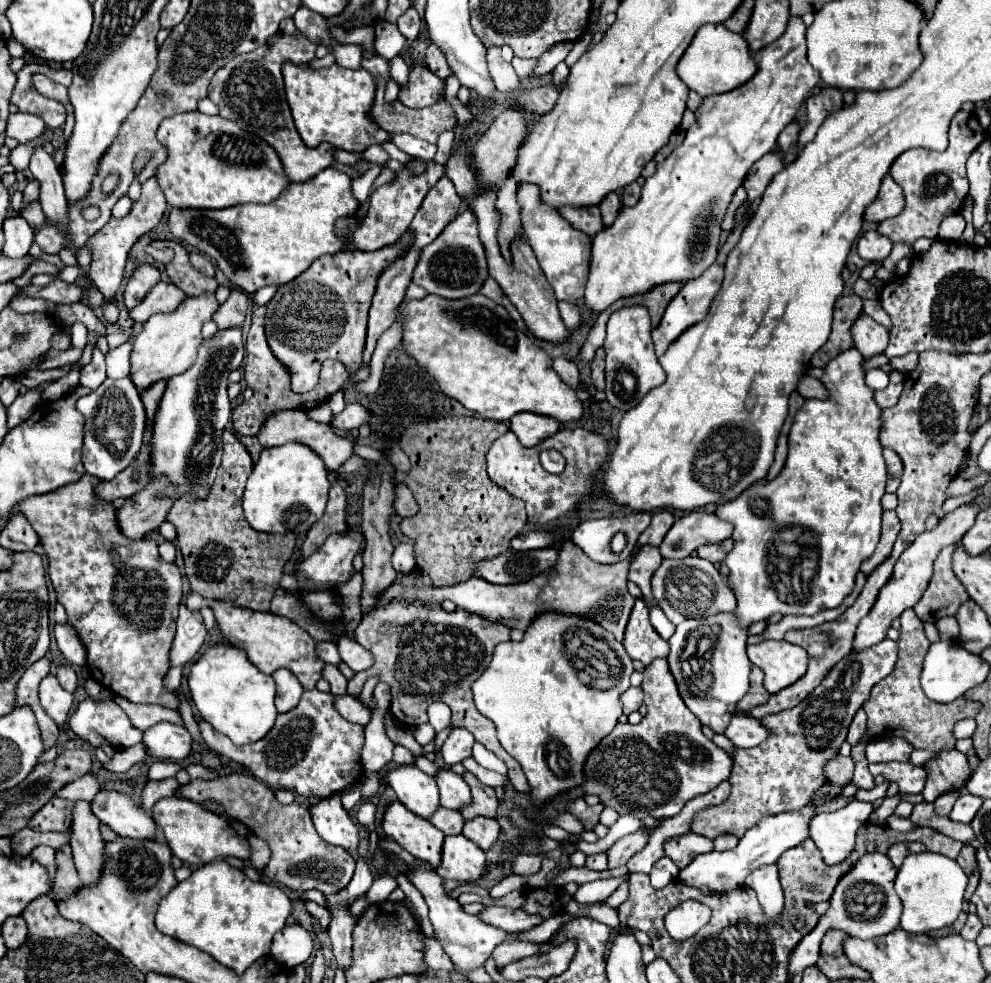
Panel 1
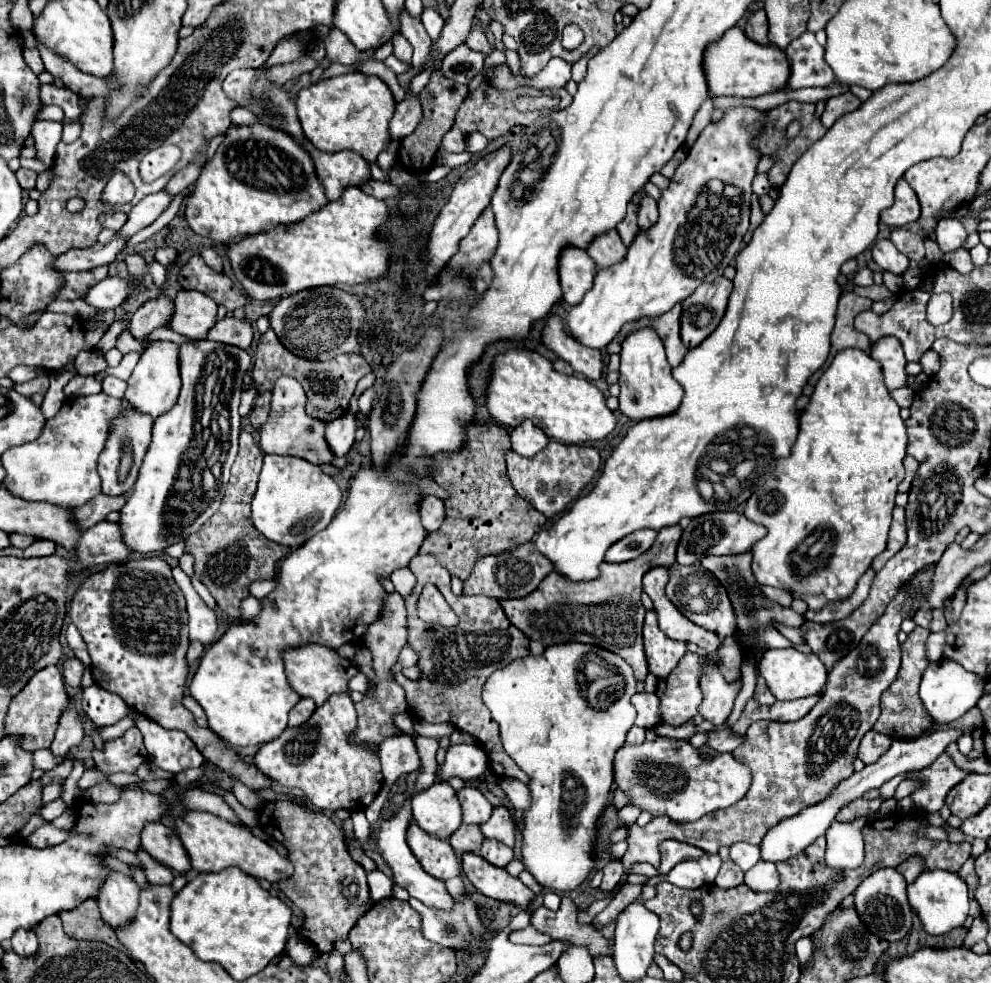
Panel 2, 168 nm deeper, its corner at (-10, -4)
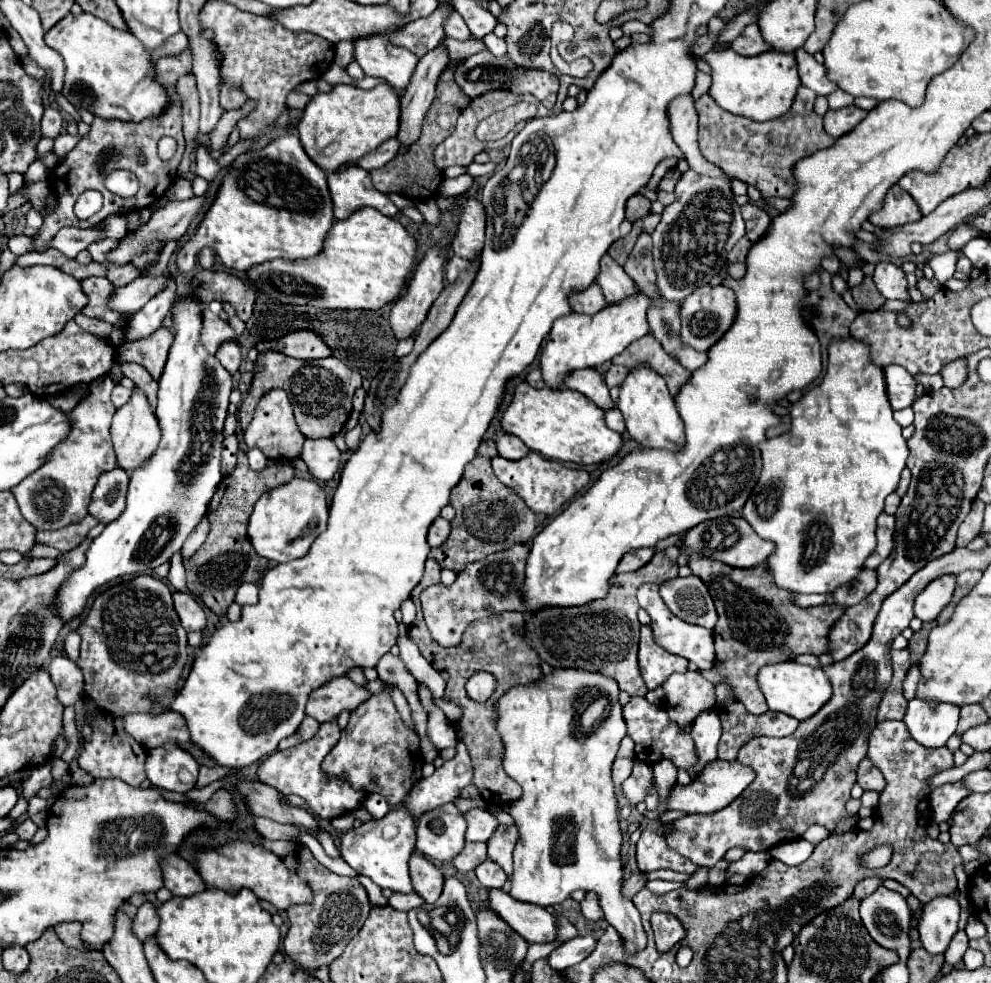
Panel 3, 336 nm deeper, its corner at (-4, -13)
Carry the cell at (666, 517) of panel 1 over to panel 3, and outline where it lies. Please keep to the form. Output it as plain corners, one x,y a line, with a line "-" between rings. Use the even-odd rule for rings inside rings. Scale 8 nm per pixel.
669,547
657,551
647,567
635,573
621,573
611,579
609,595
603,601
593,601
591,605
571,607
571,609
545,609
533,613
525,621
525,637
531,641
531,647
539,653
543,661
557,669
583,669
601,673
617,681
621,691
629,695
647,695
639,667
637,667
637,645
639,645
639,627
637,611
639,603
635,591
643,583
665,583
677,577
677,557
679,547

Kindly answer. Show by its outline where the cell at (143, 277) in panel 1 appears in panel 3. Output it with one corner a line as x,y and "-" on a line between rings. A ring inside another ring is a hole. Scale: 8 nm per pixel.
159,327
151,337
147,337
147,341
137,341
133,345
119,347
117,357
119,361
133,361
143,365
151,373
151,377
159,381
171,343
173,343
173,333
165,327

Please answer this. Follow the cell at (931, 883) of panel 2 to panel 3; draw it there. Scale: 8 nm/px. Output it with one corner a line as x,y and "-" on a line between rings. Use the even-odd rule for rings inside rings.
935,897
923,907
923,917
919,921
919,941
921,947
931,955
945,953
953,935
957,933
959,903
955,897

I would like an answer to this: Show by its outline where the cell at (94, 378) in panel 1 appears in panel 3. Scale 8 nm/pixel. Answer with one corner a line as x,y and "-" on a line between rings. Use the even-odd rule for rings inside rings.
115,385
113,395
111,395
113,405
115,405
115,407
123,407
123,405
129,401
131,395
133,395
133,389
125,389
123,385

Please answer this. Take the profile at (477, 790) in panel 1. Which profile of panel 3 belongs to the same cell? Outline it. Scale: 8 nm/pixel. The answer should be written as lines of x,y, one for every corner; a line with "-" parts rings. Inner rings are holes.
501,825
495,831
495,837
491,837
491,843
487,843
489,859
495,861
509,877
513,873
513,849
515,849
517,839
519,839
519,831
515,825
511,827

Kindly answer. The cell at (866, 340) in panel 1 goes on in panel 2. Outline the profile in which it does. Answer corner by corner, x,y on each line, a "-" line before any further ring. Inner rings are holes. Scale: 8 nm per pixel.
883,336
881,340
877,340
871,346
871,358
875,358
881,364
883,380
885,380
885,386
889,390
905,386
905,380
907,380
905,364
907,364
907,360
903,356
903,348
901,348
897,338

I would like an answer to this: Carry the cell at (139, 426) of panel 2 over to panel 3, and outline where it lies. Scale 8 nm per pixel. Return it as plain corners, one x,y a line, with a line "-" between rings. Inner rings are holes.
119,467
99,477
89,505
91,517
95,517
103,525
109,525
115,519
119,519
119,515
125,509
127,485
129,485
129,475

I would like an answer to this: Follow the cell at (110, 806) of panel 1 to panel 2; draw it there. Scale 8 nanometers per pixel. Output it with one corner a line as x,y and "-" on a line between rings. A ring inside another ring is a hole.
147,822
143,826
141,848
147,850
157,862
161,862
167,868
173,868
177,872
191,870
189,856
185,854
179,836
161,822

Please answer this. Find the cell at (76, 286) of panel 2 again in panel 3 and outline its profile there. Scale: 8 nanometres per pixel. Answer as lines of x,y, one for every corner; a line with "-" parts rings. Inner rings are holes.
105,277
83,279
83,291
89,297
89,305
87,305
87,309
83,309
83,313
87,317
97,317
97,319
109,321
111,325
115,325
117,321
125,321
129,317
129,313
117,313
109,307
109,297
111,297
113,289
115,287

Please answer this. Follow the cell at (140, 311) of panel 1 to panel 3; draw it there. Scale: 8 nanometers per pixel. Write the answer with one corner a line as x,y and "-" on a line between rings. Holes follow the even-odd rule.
205,311
203,317
203,333
201,333
201,341
207,347
207,351
211,355
217,353
219,345
227,343
227,341
235,341
237,335
235,331
229,327
229,323
225,323
223,319
219,319
217,315
213,315
211,311

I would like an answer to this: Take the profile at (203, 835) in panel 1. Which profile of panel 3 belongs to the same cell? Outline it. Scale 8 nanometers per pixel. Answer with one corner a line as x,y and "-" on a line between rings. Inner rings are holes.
233,841
213,851
199,851
197,871
209,887
231,895
241,889
251,889
259,899
269,901
277,911
287,911
293,905
309,905
313,901
311,887
295,871
287,869
281,857
249,841

